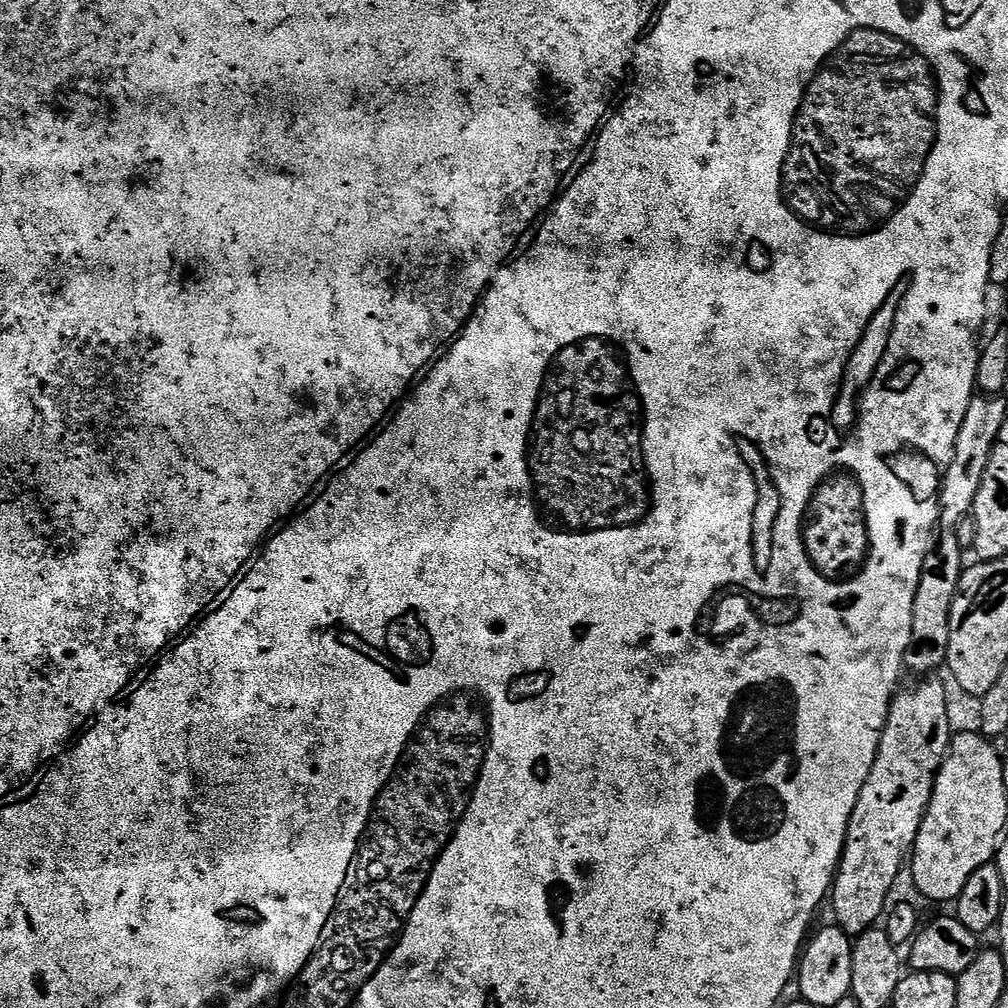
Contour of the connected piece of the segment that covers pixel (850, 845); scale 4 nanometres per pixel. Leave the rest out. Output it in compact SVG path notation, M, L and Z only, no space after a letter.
M936 678L921 679L924 680L921 684L905 692L897 691L892 697L876 761L850 818L848 840L836 870L830 905L836 915L835 923L853 938L868 931L885 915L888 895L916 846L936 776L952 747L954 727L948 713L948 692L942 681L932 679Z

